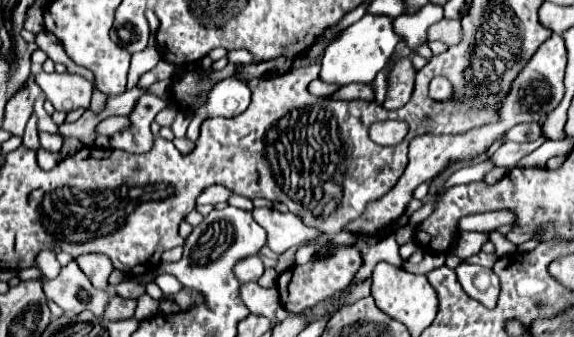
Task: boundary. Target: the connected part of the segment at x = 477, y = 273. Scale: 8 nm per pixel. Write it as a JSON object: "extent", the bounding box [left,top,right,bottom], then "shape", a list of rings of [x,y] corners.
{"extent":[457,262,499,308],"shape":[[[463,262],[457,268],[457,276],[471,298],[479,300],[487,308],[495,308],[495,302],[499,298],[499,278],[491,268],[471,266]]]}

